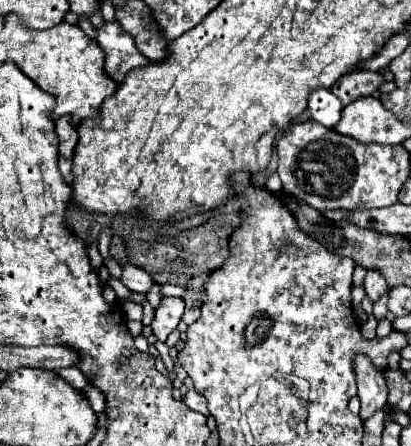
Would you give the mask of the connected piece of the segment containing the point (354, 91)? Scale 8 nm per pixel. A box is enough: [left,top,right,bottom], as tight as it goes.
[332,71,384,105]

